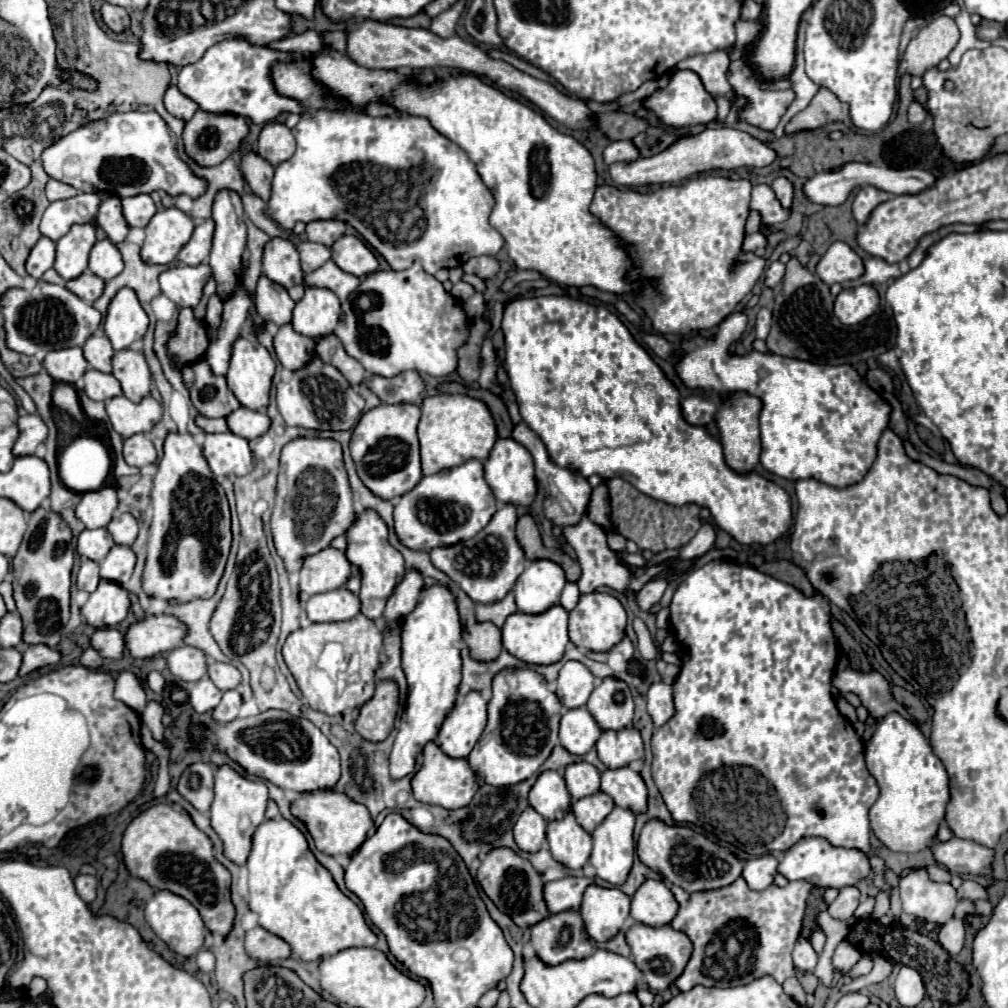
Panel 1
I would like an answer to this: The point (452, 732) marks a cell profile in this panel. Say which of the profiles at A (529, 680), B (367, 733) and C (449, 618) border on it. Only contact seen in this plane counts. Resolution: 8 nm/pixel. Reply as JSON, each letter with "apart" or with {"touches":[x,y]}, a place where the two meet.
{"A":{"touches":[483,730]},"B":"apart","C":{"touches":[445,719]}}

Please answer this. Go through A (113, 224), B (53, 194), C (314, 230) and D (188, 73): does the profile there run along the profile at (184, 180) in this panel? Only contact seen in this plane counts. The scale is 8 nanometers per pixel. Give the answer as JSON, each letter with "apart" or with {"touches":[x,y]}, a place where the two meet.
{"A":{"touches":[113,195]},"B":{"touches":[65,183]},"C":"apart","D":"apart"}

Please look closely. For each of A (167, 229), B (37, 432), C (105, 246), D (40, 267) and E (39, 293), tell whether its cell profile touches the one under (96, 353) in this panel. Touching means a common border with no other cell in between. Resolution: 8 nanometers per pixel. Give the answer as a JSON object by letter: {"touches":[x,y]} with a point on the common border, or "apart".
{"A":"apart","B":"apart","C":"apart","D":"apart","E":{"touches":[87,339]}}

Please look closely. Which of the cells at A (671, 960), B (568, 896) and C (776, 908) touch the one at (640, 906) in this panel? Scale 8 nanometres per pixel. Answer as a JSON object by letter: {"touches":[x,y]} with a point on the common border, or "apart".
{"A":{"touches":[650,925]},"B":"apart","C":{"touches":[677,903]}}

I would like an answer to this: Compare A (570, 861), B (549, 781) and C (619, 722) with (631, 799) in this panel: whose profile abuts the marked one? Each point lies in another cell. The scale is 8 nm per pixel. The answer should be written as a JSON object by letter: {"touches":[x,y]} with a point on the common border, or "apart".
{"A":"apart","B":"apart","C":"apart"}

